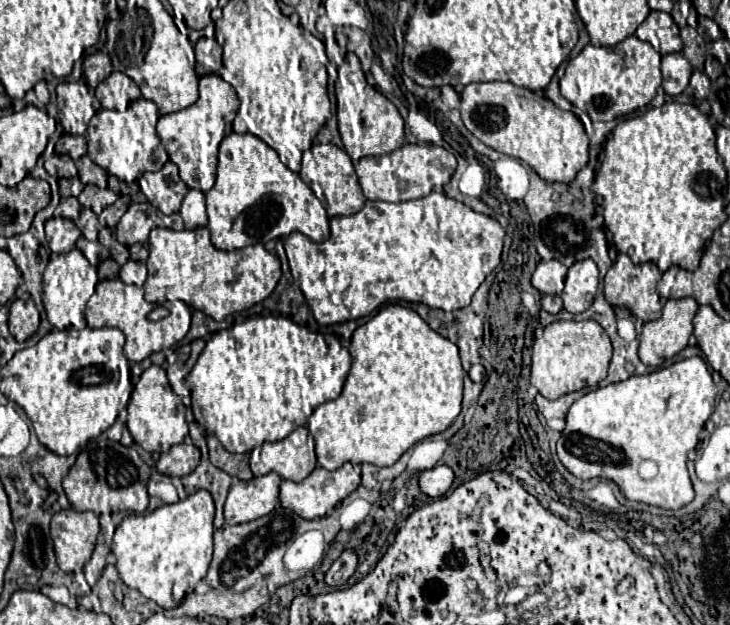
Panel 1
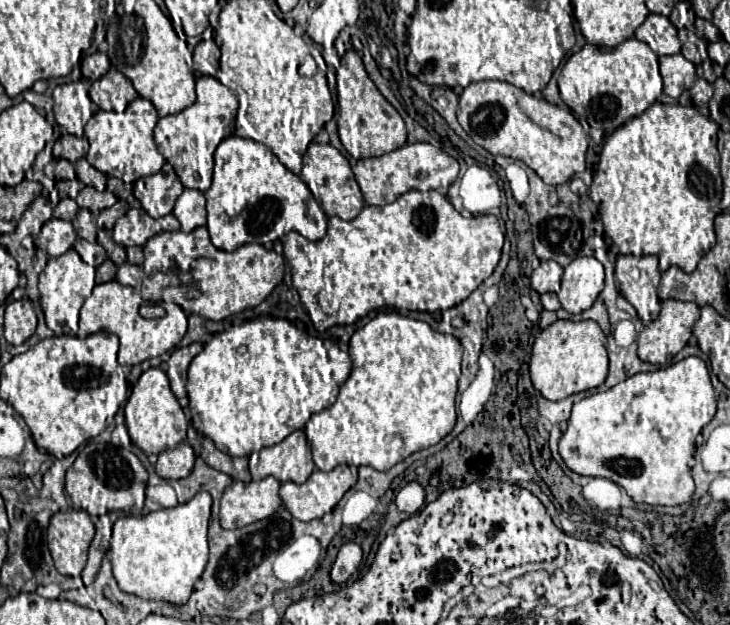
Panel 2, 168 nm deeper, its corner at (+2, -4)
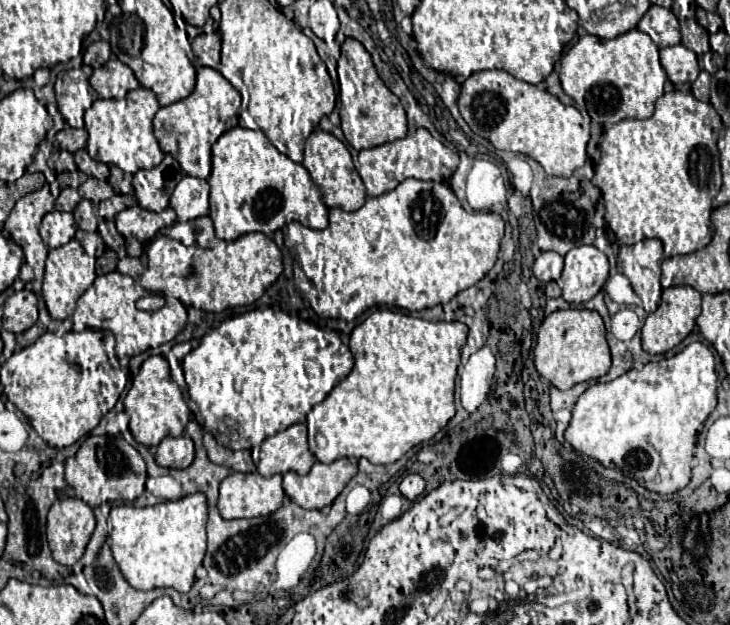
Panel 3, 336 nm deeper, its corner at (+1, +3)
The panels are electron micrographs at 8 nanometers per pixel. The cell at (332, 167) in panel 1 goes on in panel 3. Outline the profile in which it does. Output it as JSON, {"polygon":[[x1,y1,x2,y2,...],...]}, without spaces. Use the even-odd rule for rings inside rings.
{"polygon":[[313,130,311,136,307,138,304,148,303,166,309,170,313,182,319,186,321,194,323,194,323,202,329,208,343,208,347,212,351,210,359,210,365,204,365,186,361,182,361,176,357,174,351,154,347,150,347,146,337,140,333,134,323,132,323,130]]}

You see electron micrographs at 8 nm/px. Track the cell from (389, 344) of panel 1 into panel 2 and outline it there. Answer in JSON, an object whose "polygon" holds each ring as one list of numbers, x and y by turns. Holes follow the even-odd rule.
{"polygon":[[382,311,352,335,348,353,352,359,352,373,340,387,336,403,314,413,304,429,312,447,314,463,320,471,332,471,340,463,356,467,372,465,378,471,386,471,408,455,436,445,454,429,462,359,462,347,456,337,436,333,428,323,396,311]]}

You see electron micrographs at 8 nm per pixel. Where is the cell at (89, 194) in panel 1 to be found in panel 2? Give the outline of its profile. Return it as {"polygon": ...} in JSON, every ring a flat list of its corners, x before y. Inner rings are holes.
{"polygon":[[84,187,76,197,78,206,90,210,94,215,98,215,103,209,111,207,116,202,117,198,112,192,108,190,99,192,93,187]]}

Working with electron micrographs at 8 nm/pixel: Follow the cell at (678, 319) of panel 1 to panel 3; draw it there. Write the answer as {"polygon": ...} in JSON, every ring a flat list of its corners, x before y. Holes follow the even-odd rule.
{"polygon":[[671,286,663,290,661,304,655,312,651,312,641,328,643,350,649,354,665,354,673,346,685,340,685,336,693,330,697,316,701,314,701,294,691,286]]}

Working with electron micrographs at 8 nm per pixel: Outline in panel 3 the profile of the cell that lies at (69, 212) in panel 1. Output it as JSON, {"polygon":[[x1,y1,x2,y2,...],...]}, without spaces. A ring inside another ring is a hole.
{"polygon":[[63,188,59,198,55,200,55,208,57,210,63,210,63,212,73,212,73,208,79,204,81,196,75,188]]}

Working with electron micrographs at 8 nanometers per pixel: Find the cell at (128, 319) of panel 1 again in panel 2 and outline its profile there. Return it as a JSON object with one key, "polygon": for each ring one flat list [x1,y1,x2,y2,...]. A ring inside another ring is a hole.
{"polygon":[[108,281,108,283,96,285,92,295,84,301,84,305,80,309,78,335,86,337,86,335,98,333,98,331,108,331,108,333,118,335,118,339,120,339,118,363,120,365,138,365,146,359,164,355,166,351,174,349,186,333,186,325,188,325,186,313,178,305,168,303,166,315,162,319,144,319,140,315,140,305,142,305,142,297,132,287,124,287,118,281]]}

